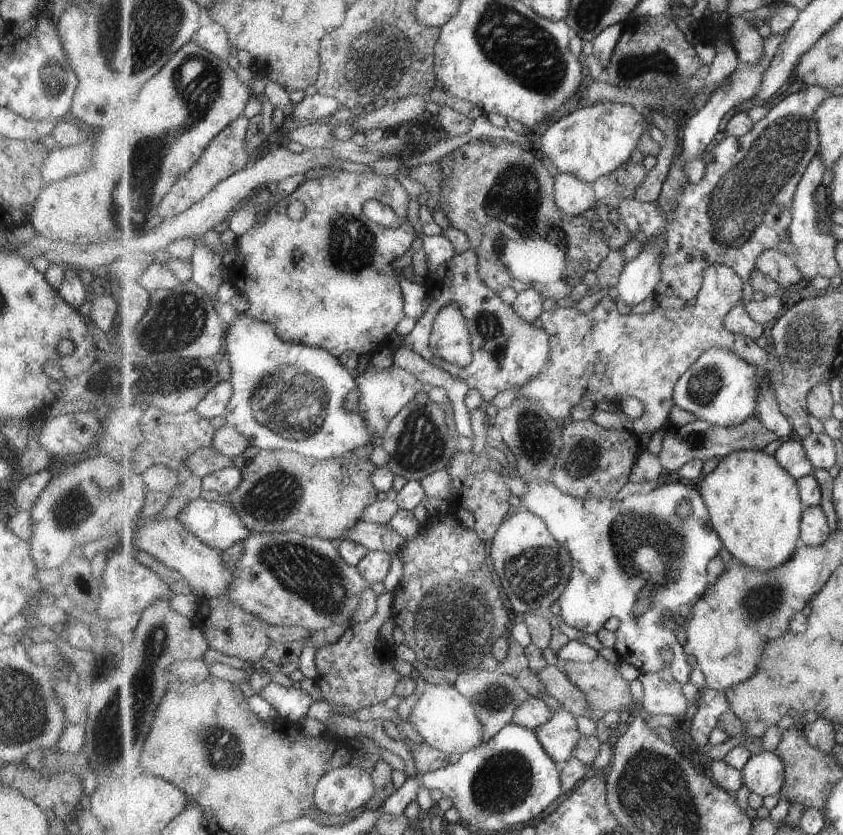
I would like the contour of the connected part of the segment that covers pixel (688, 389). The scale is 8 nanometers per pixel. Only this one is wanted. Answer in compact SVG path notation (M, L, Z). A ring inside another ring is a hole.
M713 347L704 352L675 384L674 401L679 408L691 412L699 421L734 427L743 424L758 411L761 383L762 373L757 364L743 360L743 356L731 348Z

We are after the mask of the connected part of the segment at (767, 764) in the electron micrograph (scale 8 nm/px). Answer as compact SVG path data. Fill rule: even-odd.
M774 751L753 755L743 768L744 785L750 792L764 796L781 795L787 782L787 768L782 757Z

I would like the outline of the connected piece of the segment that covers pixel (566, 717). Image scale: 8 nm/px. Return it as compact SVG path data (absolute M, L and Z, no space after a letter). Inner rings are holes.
M565 708L553 710L553 718L536 730L543 748L561 767L575 757L579 740L582 739L575 719L576 716Z

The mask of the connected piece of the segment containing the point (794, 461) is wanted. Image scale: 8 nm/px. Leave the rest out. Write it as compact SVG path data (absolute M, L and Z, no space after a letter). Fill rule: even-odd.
M798 437L787 438L781 446L777 447L775 458L779 464L795 478L801 478L807 475L813 475L813 462L807 458L805 446L801 444Z

